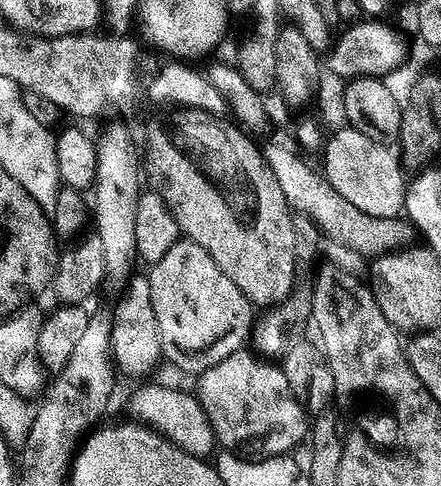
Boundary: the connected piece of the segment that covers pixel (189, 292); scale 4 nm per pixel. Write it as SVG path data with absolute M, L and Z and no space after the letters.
M181 238L166 250L165 256L158 258L158 262L147 269L146 275L150 282L150 302L154 302L154 318L158 318L158 334L160 335L160 351L165 361L169 360L176 368L184 372L199 374L218 366L230 354L241 351L252 332L252 312L254 306L222 274L222 270L210 258L202 246L198 246L193 240Z

